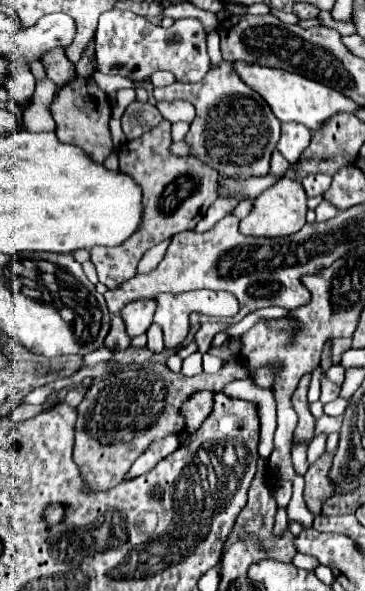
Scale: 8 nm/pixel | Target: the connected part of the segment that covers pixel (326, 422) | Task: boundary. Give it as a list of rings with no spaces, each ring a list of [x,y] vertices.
[[[322,416],[316,420],[316,430],[314,430],[314,436],[320,436],[320,434],[332,434],[332,432],[338,432],[340,430],[340,424],[342,424],[342,416],[340,418],[330,418],[330,416]]]

